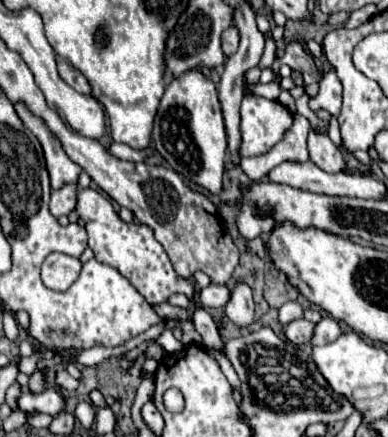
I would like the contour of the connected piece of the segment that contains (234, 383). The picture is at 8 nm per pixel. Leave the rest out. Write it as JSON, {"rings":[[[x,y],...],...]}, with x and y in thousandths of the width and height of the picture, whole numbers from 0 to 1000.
{"rings":[[[539,799],[536,808],[546,819],[552,819],[562,828],[575,856],[580,858],[595,883],[611,895],[619,895],[621,886],[619,867],[608,856],[590,822],[577,810],[552,799]]]}

